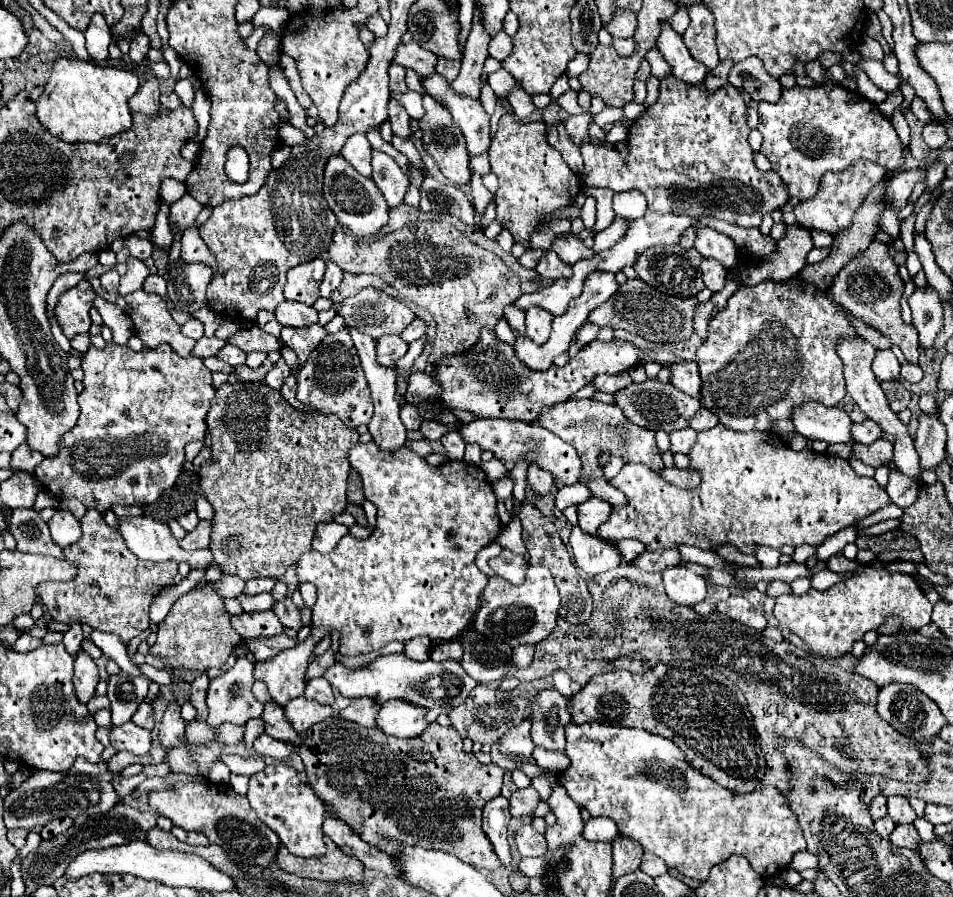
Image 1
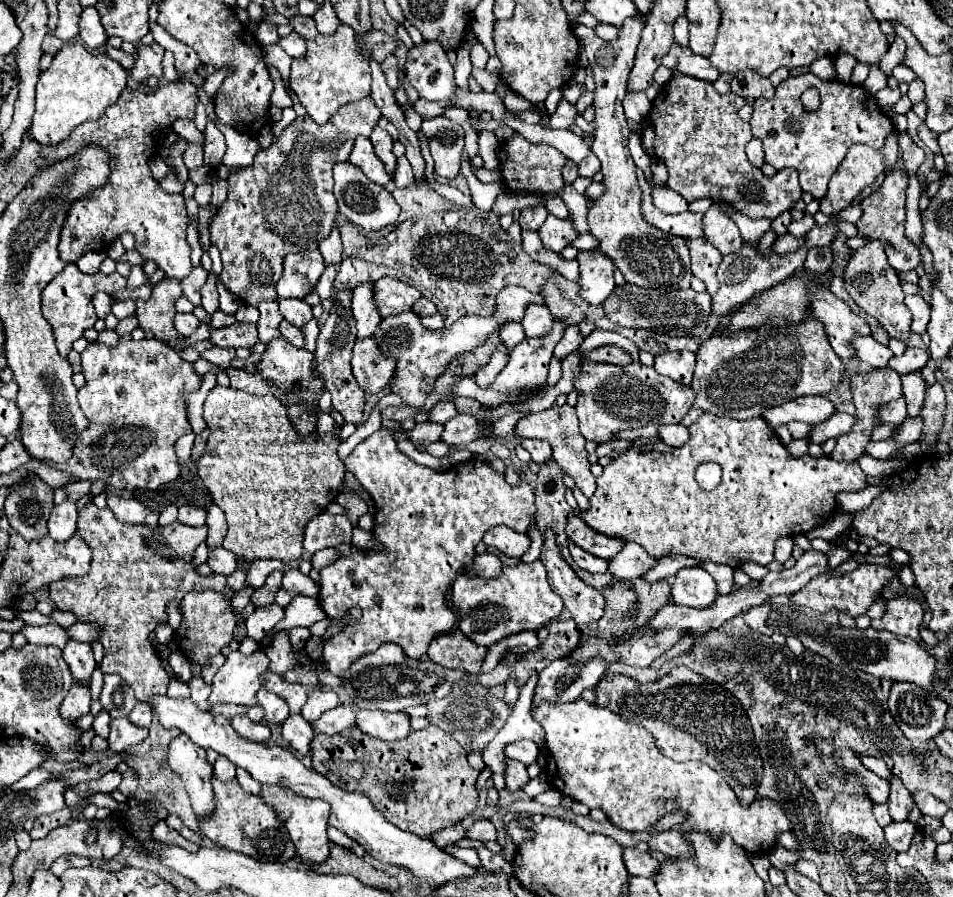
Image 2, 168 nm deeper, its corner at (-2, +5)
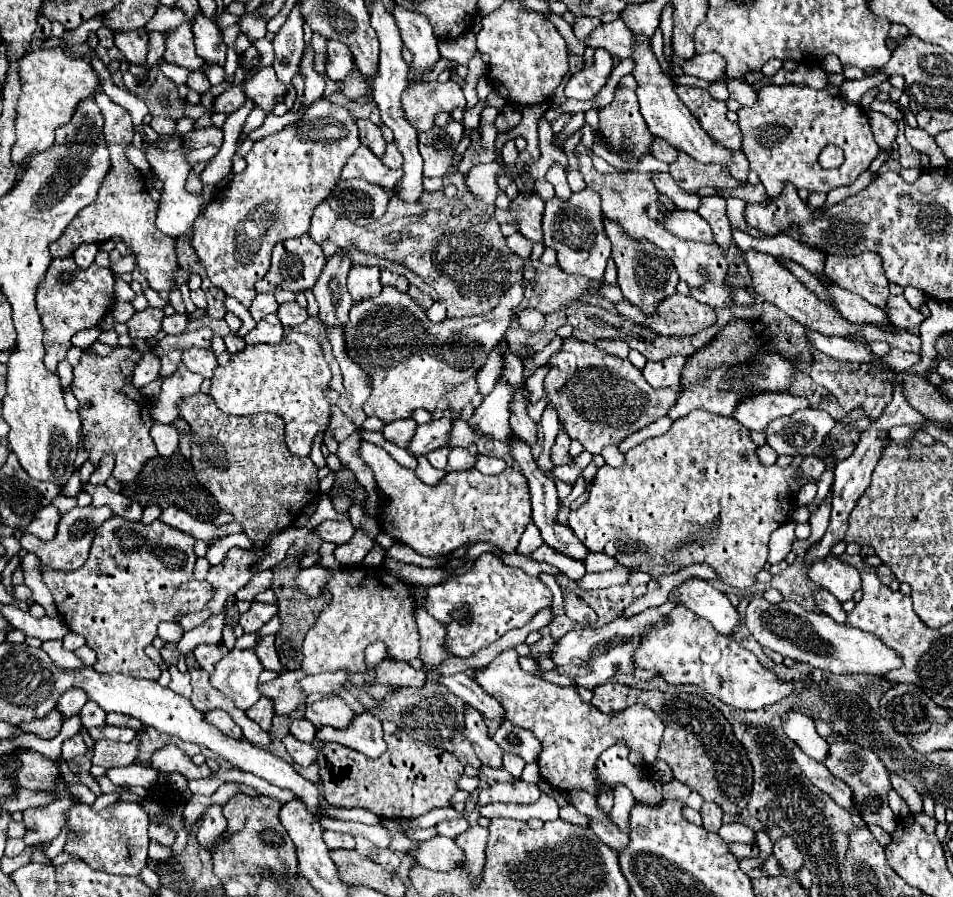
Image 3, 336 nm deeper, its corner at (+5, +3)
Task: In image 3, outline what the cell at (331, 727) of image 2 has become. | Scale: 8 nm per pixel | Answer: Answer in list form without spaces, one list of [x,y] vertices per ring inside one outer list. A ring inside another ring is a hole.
[[[294,718],[294,720],[290,720],[288,732],[300,742],[314,742],[316,728],[310,722],[306,722],[306,718]]]

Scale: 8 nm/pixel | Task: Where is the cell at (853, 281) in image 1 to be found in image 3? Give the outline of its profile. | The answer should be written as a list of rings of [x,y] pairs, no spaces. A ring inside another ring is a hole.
[[[858,254],[854,258],[826,256],[824,274],[844,290],[862,296],[866,302],[884,308],[888,298],[888,280],[878,254]]]

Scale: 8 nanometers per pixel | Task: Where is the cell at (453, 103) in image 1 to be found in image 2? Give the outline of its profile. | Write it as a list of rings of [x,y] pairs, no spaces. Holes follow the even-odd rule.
[[[425,42],[419,48],[413,46],[405,62],[405,72],[411,86],[425,100],[449,100],[457,92],[453,66],[441,44]]]

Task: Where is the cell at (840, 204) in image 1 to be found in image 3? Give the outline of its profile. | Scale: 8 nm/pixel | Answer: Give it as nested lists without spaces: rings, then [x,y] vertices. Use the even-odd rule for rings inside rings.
[[[866,112],[870,126],[874,128],[874,138],[882,150],[888,150],[896,138],[896,122],[880,112]]]

